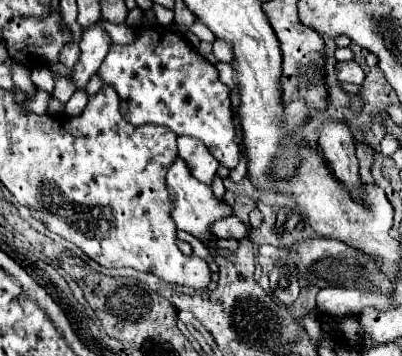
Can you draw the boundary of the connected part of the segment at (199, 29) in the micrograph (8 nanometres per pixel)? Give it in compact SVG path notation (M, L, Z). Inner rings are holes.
M194 21L194 25L192 25L188 31L194 33L200 41L206 41L206 43L214 43L214 41L216 41L216 37L212 35L212 31L208 31L208 27L204 27L204 25L196 23L196 21Z

